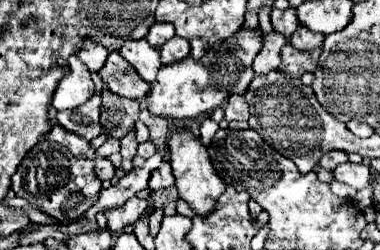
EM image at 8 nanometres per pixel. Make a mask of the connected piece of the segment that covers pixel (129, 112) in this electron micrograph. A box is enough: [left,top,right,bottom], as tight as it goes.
[102,85,138,139]

